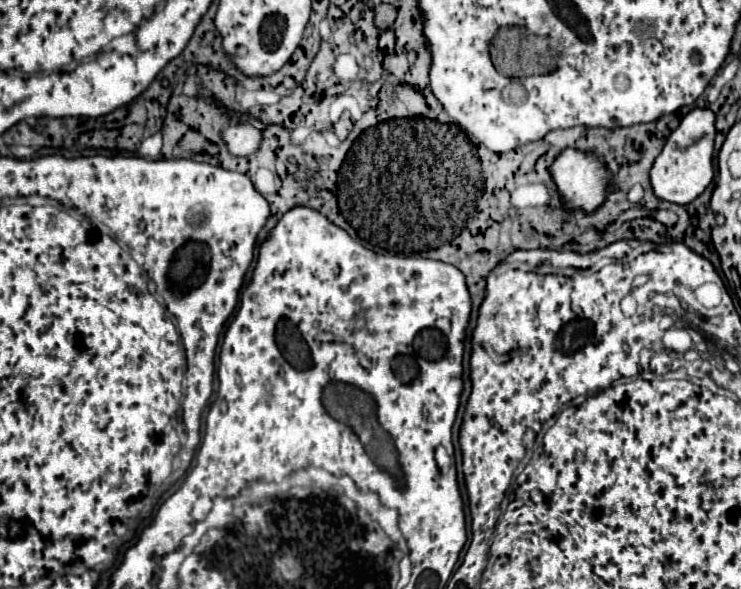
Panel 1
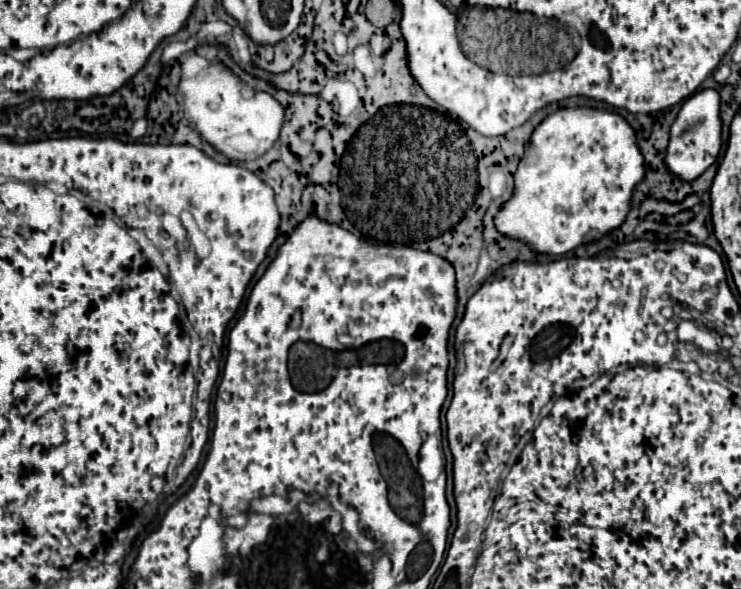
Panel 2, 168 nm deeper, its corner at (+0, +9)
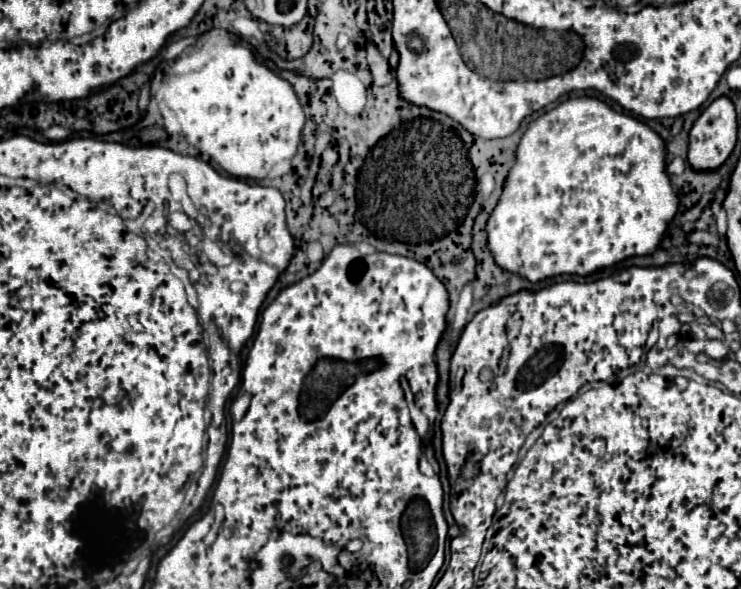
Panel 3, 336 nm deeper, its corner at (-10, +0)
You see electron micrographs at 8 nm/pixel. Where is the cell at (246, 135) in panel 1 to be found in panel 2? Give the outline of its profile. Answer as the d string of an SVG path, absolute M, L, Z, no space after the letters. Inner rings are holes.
M208 65L198 77L182 79L178 85L178 101L188 121L194 123L196 131L212 143L222 155L236 161L258 159L278 139L280 125L284 119L282 105L266 93L254 93L246 97L242 93L240 79L222 65Z

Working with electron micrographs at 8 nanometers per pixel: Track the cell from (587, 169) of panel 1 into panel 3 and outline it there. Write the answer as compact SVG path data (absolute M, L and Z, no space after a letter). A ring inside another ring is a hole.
M568 98L564 102L560 102L556 108L544 112L540 118L532 120L526 126L526 132L522 134L518 148L516 148L516 162L510 170L510 174L504 180L504 188L500 194L500 200L496 204L496 208L492 210L488 222L486 222L486 234L488 234L488 248L494 256L494 262L508 272L514 272L526 280L540 282L546 278L554 278L554 276L562 276L562 274L578 274L578 276L592 276L598 270L610 268L626 258L632 256L648 256L652 254L660 242L662 236L668 228L668 224L672 222L672 218L678 212L678 196L672 188L670 176L666 172L666 154L664 154L664 140L644 122L640 122L638 118L630 116L630 114L622 114L612 110L606 102L598 100L598 98Z

